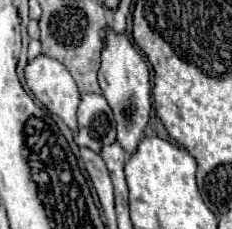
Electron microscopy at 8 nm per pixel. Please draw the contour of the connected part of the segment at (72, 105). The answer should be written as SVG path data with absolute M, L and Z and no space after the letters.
M39 54L37 58L29 60L27 66L25 66L25 82L29 86L29 90L35 94L35 98L55 116L59 116L61 120L71 130L77 130L77 118L75 118L75 112L77 112L77 106L79 106L79 90L75 86L75 80L73 76L65 70L65 66L49 56L43 56Z

